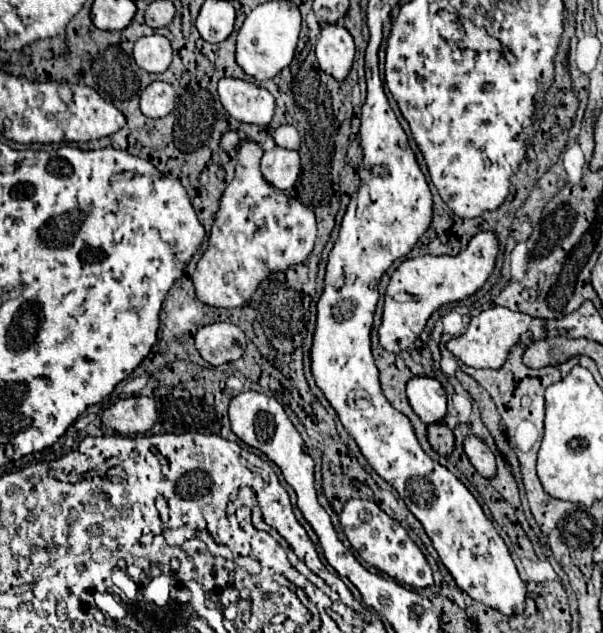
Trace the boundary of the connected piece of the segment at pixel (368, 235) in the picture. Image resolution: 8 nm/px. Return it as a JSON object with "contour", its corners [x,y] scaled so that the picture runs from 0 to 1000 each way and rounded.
{"contour":[[[633,32],[610,35],[614,66],[607,76],[607,123],[610,123],[610,155],[600,167],[597,183],[597,227],[604,237],[604,253],[597,259],[597,300],[584,310],[577,332],[570,338],[564,373],[547,398],[541,420],[541,445],[537,464],[527,474],[527,506],[524,528],[517,543],[517,591],[527,613],[537,619],[547,641],[557,648],[567,673],[594,701],[600,720],[624,742],[630,755],[637,755],[673,793],[677,806],[700,825],[706,844],[713,847],[720,866],[730,875],[730,885],[753,910],[756,923],[789,951],[799,951],[839,973],[859,970],[869,964],[872,926],[859,910],[859,900],[849,888],[842,863],[823,840],[819,828],[803,815],[789,787],[776,777],[776,771],[736,736],[720,730],[693,701],[687,676],[680,664],[647,641],[630,616],[627,581],[620,575],[617,550],[614,550],[614,524],[620,512],[620,493],[627,483],[627,445],[633,433],[667,404],[673,404],[697,373],[710,363],[716,351],[716,306],[713,294],[690,256],[690,243],[677,227],[677,215],[667,205],[653,174],[643,164],[637,148],[637,136],[627,114],[627,76],[633,70]]]}

